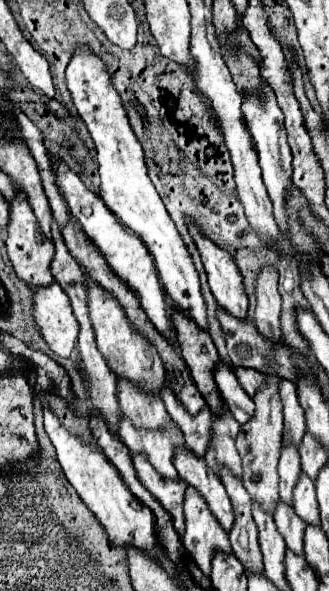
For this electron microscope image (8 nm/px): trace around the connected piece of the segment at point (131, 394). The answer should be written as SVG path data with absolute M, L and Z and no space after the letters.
M118 380L118 402L124 416L136 430L160 430L172 422L164 402L158 396L146 396L130 382Z

